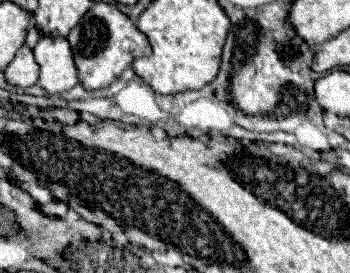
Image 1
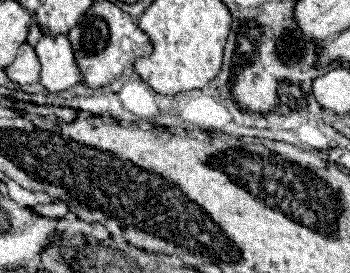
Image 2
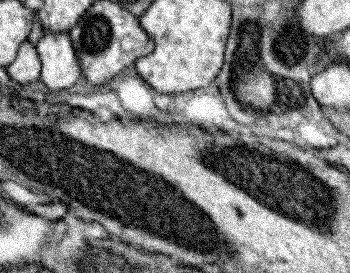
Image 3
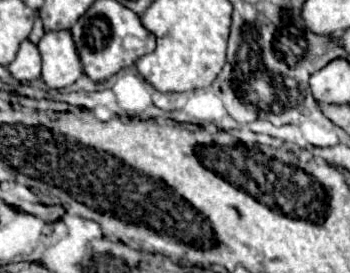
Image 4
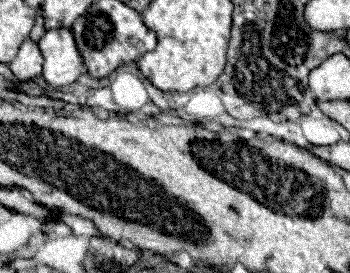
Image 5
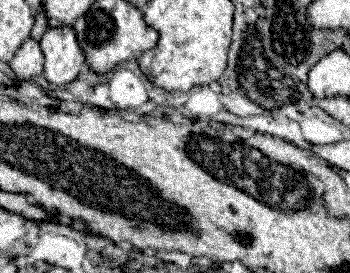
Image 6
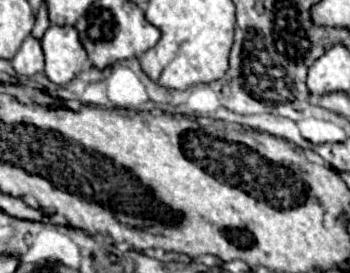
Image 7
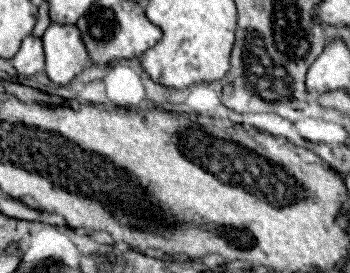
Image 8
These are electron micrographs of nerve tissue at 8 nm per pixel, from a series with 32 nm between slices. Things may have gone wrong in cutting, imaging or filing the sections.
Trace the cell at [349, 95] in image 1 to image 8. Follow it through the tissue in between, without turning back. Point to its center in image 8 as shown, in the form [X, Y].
[335, 69]

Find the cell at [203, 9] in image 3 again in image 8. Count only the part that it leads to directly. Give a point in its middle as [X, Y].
[199, 21]

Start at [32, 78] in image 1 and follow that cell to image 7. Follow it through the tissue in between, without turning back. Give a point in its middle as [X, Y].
[29, 61]

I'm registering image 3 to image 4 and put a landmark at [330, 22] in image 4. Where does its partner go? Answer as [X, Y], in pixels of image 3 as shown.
[330, 22]

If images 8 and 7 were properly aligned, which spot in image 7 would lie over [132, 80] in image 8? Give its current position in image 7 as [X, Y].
[132, 80]

